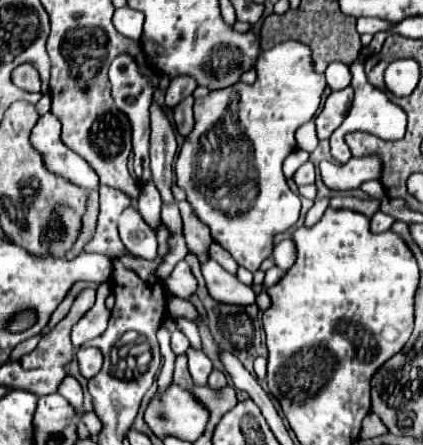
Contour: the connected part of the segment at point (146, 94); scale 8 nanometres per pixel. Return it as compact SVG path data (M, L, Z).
M118 55L110 65L110 83L112 83L112 97L116 101L116 107L128 115L132 123L132 145L134 145L134 173L138 179L138 185L146 185L150 181L150 169L148 169L148 149L150 149L150 113L148 107L152 103L152 85L150 81L140 75L136 61L130 55Z

